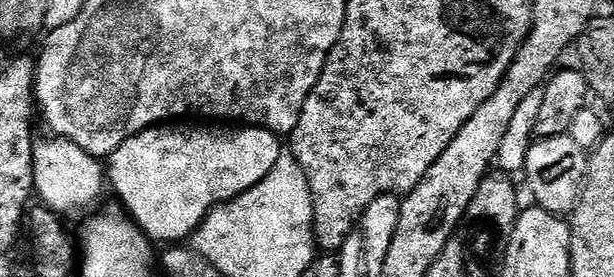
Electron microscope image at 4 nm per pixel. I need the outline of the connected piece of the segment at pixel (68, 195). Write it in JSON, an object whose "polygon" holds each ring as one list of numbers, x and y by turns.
{"polygon":[[59,137,37,138,32,145,34,157,34,185,32,190,35,198,43,206,49,207,61,217,76,215,84,211,100,194,106,191,106,167,86,149,74,145,74,141]]}

